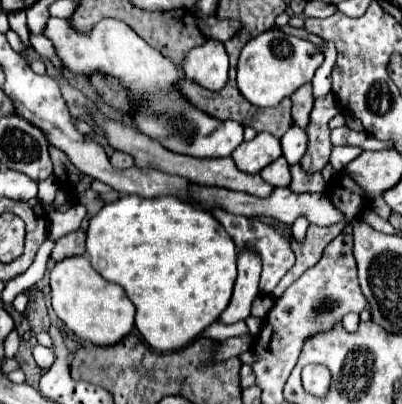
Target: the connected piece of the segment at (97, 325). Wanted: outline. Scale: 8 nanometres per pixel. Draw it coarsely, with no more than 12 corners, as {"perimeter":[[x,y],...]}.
{"perimeter":[[86,257],[50,271],[52,307],[78,337],[114,345],[134,305]]}

